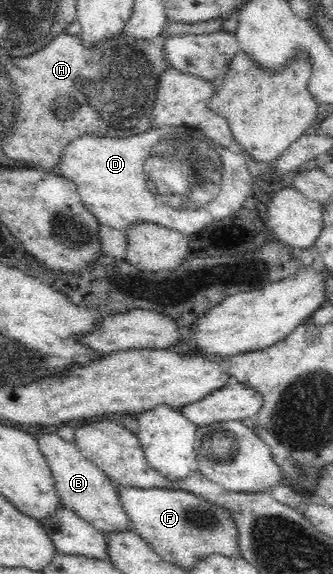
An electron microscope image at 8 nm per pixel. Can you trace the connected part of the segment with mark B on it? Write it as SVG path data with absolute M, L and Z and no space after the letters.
M35 428L32 432L36 436L39 450L41 450L51 474L53 474L55 489L57 489L61 504L65 508L69 507L81 519L105 534L110 531L133 530L132 523L119 502L116 484L107 477L107 474L89 462L78 451L75 443L63 441L53 428Z

